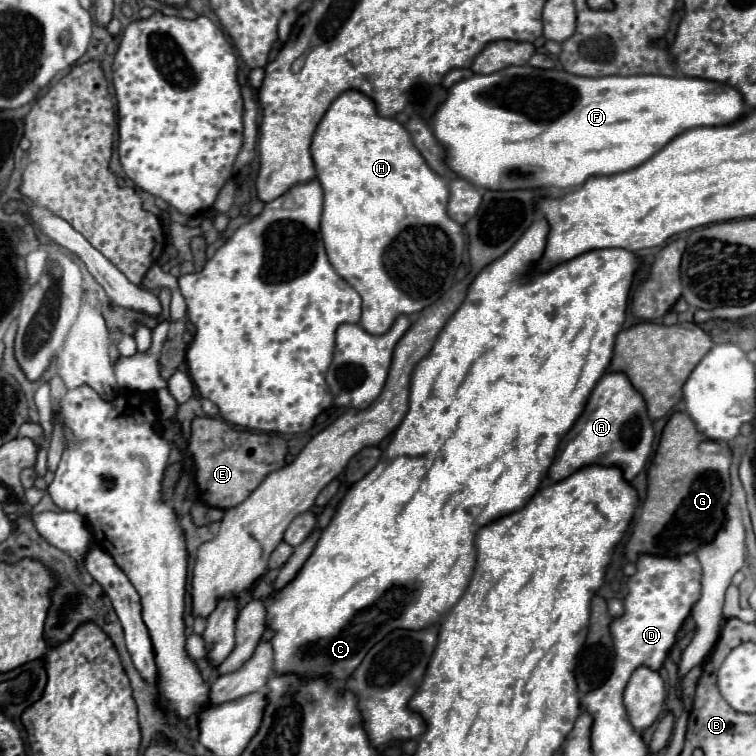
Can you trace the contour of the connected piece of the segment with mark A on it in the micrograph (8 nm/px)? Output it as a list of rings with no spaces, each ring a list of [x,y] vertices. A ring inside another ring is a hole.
[[[607,372],[591,392],[591,398],[581,418],[569,430],[563,444],[559,444],[557,456],[549,468],[549,478],[555,482],[563,480],[575,470],[589,464],[603,464],[603,466],[619,464],[625,470],[623,474],[625,480],[633,480],[643,470],[651,454],[653,440],[655,432],[641,392],[635,390],[627,374]]]

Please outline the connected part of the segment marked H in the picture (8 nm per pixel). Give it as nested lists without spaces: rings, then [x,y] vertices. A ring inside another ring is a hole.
[[[347,90],[341,96],[337,96],[333,100],[333,104],[329,106],[329,110],[325,112],[323,120],[319,122],[313,142],[311,142],[311,156],[317,168],[317,178],[323,186],[323,194],[325,194],[325,204],[323,204],[323,216],[321,216],[321,234],[323,234],[323,242],[325,242],[325,250],[329,256],[331,266],[335,268],[335,272],[347,280],[361,296],[363,300],[363,312],[361,312],[361,326],[369,332],[369,334],[385,334],[391,324],[397,320],[397,316],[401,314],[415,314],[427,306],[431,306],[441,294],[445,294],[453,282],[455,282],[455,268],[461,262],[463,256],[463,248],[465,248],[465,238],[463,238],[463,228],[461,224],[453,222],[447,216],[447,198],[449,198],[449,188],[447,188],[447,180],[441,178],[439,174],[435,174],[433,170],[429,170],[427,162],[421,158],[419,150],[413,146],[413,140],[409,136],[409,132],[393,118],[385,118],[379,116],[375,102],[365,96],[359,90]]]

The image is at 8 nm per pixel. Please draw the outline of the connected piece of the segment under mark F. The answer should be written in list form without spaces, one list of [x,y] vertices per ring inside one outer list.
[[[529,64],[525,66],[509,66],[505,70],[493,72],[493,74],[473,74],[467,80],[457,82],[451,90],[447,100],[439,106],[439,110],[433,116],[433,132],[437,140],[447,148],[447,166],[461,178],[469,180],[477,188],[485,190],[517,190],[517,188],[573,188],[581,186],[591,176],[609,176],[627,172],[631,168],[641,166],[647,162],[661,146],[667,146],[677,134],[697,128],[697,126],[727,126],[745,116],[745,102],[739,90],[733,86],[701,80],[701,78],[687,78],[687,76],[603,76],[603,78],[581,78],[575,74],[569,74],[565,70],[539,70]]]

